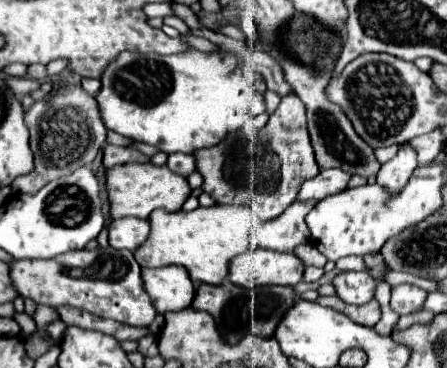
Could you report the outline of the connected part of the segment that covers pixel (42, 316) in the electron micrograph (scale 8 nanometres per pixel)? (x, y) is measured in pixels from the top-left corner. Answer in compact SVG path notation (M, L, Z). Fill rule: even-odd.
M36 305L36 313L34 313L34 321L36 325L48 325L50 321L60 319L58 313L52 307L44 307L44 305Z

